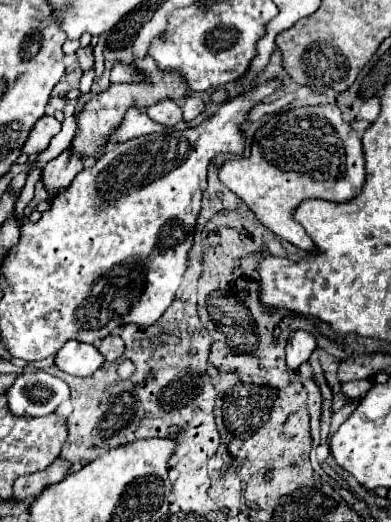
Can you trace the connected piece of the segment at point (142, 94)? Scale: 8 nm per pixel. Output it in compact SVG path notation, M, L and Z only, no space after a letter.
M145 55L143 59L135 59L133 61L135 69L147 79L147 81L135 81L135 83L123 83L123 85L109 85L107 91L95 95L85 107L83 111L77 115L77 133L71 141L71 153L73 155L79 155L83 159L87 157L95 157L95 155L103 155L105 153L105 147L109 143L109 137L111 133L115 133L123 119L125 119L125 113L131 109L131 107L137 107L139 111L145 113L147 107L163 101L163 99L173 99L173 101L181 101L183 97L187 97L187 81L185 77L181 77L179 71L161 71L155 63L155 59L151 55Z

